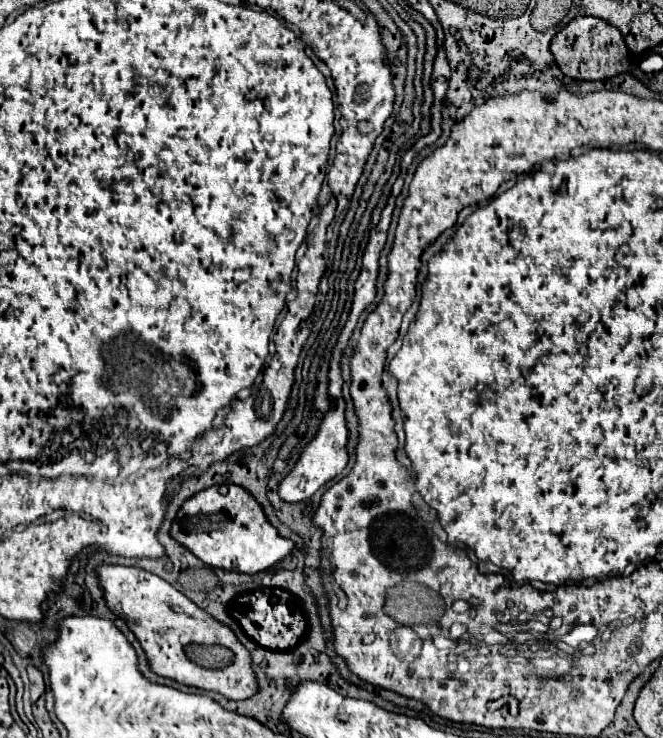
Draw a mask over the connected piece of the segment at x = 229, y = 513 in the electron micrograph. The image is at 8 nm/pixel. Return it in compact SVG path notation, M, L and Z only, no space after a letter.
M215 485L187 499L171 525L171 537L209 567L247 575L257 575L273 567L291 555L295 547L291 539L283 539L277 529L271 527L257 499L239 485L225 485L223 491Z

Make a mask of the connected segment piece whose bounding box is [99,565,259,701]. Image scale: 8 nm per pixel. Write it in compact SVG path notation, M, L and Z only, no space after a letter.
M123 565L99 567L99 579L109 609L135 633L157 675L171 677L183 685L221 693L233 701L249 699L259 691L251 655L239 643L235 633L225 623L197 607L171 583L145 569Z

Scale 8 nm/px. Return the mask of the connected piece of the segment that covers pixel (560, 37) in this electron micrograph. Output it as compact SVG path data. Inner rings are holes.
M575 17L565 29L561 29L551 39L551 53L553 53L559 69L567 77L573 77L573 79L601 81L601 79L609 79L613 75L619 75L625 71L635 77L641 75L641 69L639 69L635 57L627 51L621 31L599 17Z

